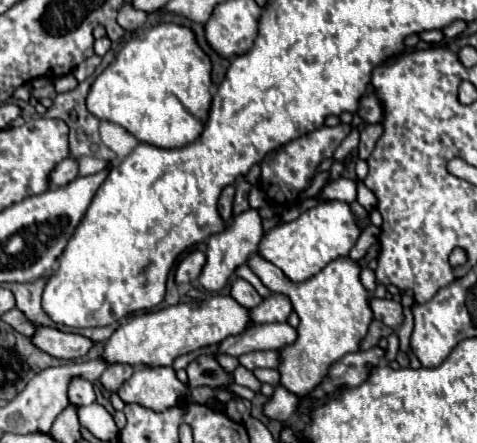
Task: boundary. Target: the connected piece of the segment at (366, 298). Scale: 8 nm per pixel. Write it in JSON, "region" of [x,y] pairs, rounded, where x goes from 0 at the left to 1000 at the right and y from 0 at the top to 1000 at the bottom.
{"region":[[[541,569],[528,573],[516,596],[562,655],[600,664],[612,677],[629,731],[621,740],[621,772],[583,790],[587,871],[616,880],[616,889],[650,889],[650,880],[667,871],[667,853],[683,844],[683,826],[692,826],[692,817],[709,817],[717,799],[751,795],[755,772],[767,758],[771,731],[780,722],[780,700],[776,659],[755,637],[755,600],[734,582],[709,582],[642,637],[608,637],[591,609],[583,609],[570,591],[558,591],[558,582],[549,582]]]}

